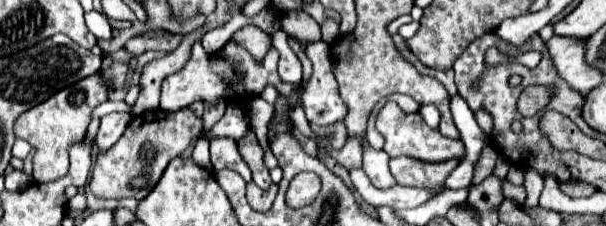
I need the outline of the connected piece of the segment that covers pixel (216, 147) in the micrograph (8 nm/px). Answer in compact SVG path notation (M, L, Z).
M220 137L220 139L210 141L210 157L212 157L212 167L214 167L216 171L218 171L218 169L232 169L232 171L240 173L246 183L252 181L250 169L248 169L248 165L242 161L234 139Z

